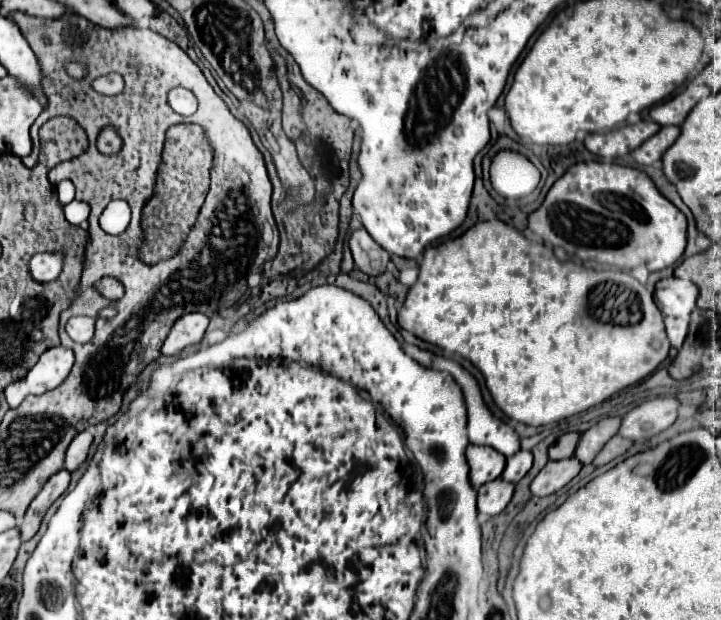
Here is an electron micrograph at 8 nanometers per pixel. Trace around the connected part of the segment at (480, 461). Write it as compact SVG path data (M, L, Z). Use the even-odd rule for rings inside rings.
M470 444L466 450L468 466L470 466L470 482L478 490L482 484L500 478L506 458L490 446L474 446Z

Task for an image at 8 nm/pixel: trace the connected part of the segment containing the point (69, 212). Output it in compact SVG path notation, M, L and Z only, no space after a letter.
M72 200L70 204L66 204L64 206L64 216L66 216L66 220L70 222L70 224L82 224L86 218L88 218L88 214L90 214L90 210L88 210L90 206L88 204L84 204L84 202L78 202L78 200Z

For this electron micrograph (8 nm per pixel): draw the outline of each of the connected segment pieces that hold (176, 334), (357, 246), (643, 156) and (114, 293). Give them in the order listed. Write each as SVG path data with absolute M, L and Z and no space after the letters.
M184 314L174 322L174 328L164 340L162 354L176 356L182 348L200 342L206 332L206 326L208 326L208 318L204 314Z
M364 228L352 232L348 246L352 250L356 266L368 276L378 276L386 270L390 262L390 254L384 248L380 248Z
M662 126L658 134L654 134L650 140L646 140L640 148L636 148L632 152L632 158L638 164L652 164L652 162L660 160L662 154L674 144L678 134L680 134L678 126Z
M102 278L102 280L98 282L98 290L100 290L108 300L118 300L118 298L124 294L122 282L116 280L116 278Z

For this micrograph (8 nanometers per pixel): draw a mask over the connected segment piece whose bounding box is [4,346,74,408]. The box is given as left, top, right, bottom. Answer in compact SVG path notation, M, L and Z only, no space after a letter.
M64 346L48 348L40 356L36 366L26 374L26 378L10 384L4 390L6 402L10 404L10 408L16 408L28 394L44 394L48 390L54 390L66 380L72 364L74 354L70 348Z

